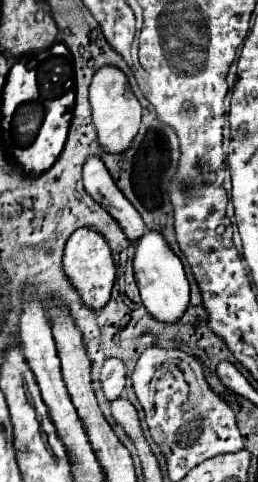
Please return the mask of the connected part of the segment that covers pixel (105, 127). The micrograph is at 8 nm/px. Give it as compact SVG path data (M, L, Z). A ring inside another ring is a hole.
M103 66L101 70L97 70L91 82L89 102L91 102L93 124L97 130L97 140L101 142L103 150L109 154L125 152L131 146L133 138L137 136L139 124L141 124L141 104L131 92L125 74L115 66Z

